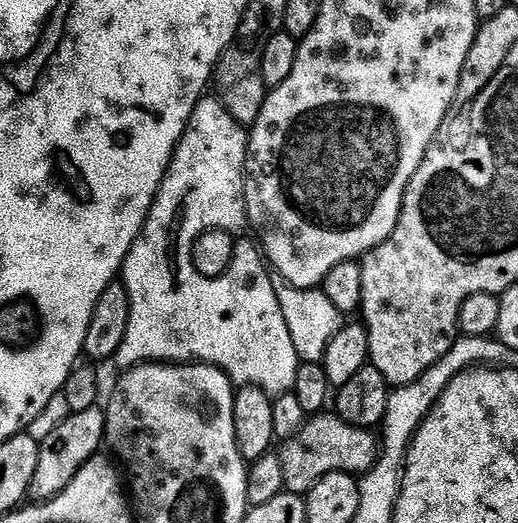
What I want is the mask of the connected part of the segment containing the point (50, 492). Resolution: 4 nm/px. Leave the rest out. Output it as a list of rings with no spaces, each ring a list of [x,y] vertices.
[[[101,405],[88,408],[84,412],[75,414],[67,413],[66,419],[59,426],[54,426],[50,430],[50,435],[41,439],[38,448],[38,459],[36,460],[36,472],[32,476],[29,497],[35,503],[47,502],[49,498],[55,498],[84,468],[88,459],[95,457],[99,453],[98,449],[103,449],[106,436],[106,412]]]

